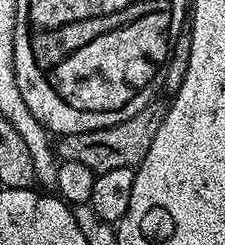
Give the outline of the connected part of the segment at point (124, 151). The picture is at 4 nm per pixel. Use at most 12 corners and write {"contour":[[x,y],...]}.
{"contour":[[156,98],[133,118],[59,136],[60,161],[96,174],[143,163],[167,104]]}

